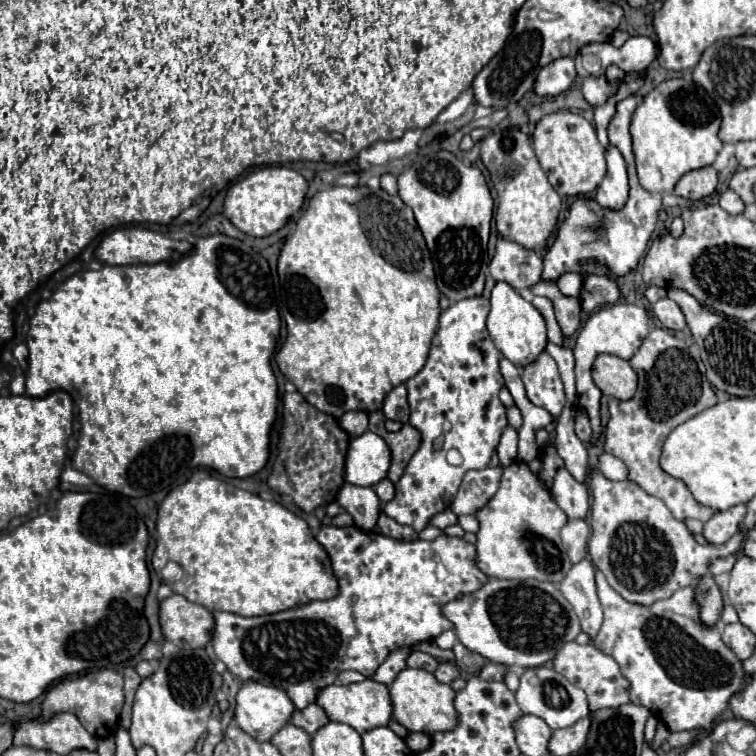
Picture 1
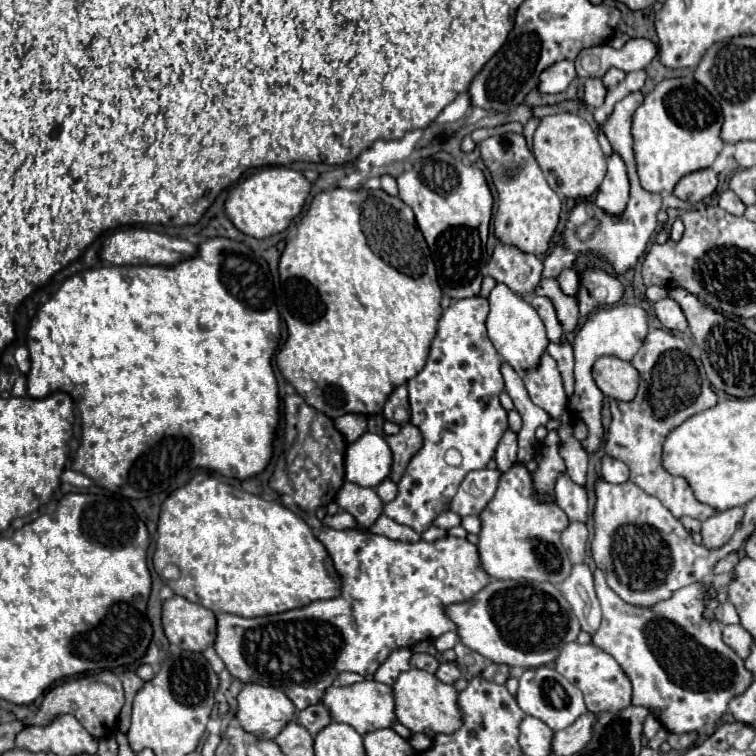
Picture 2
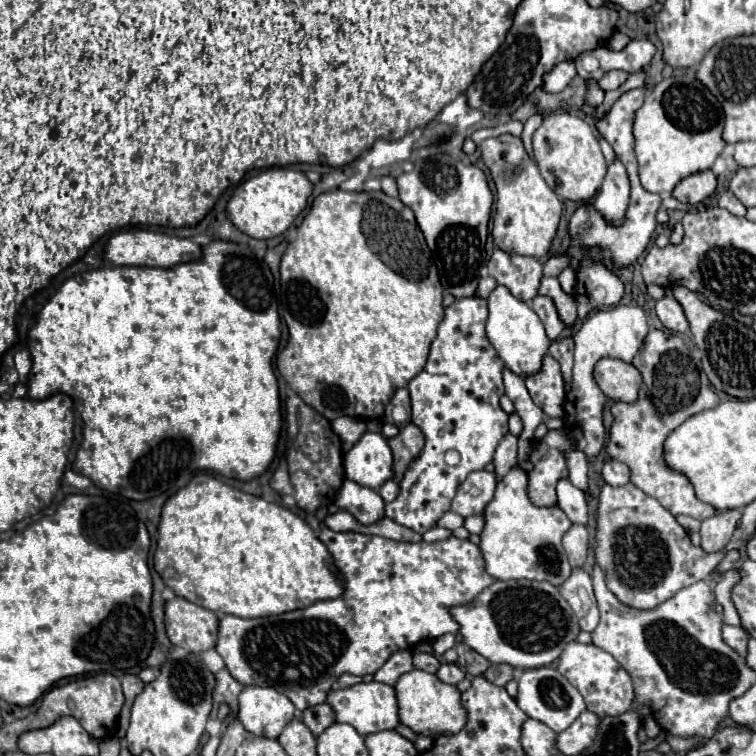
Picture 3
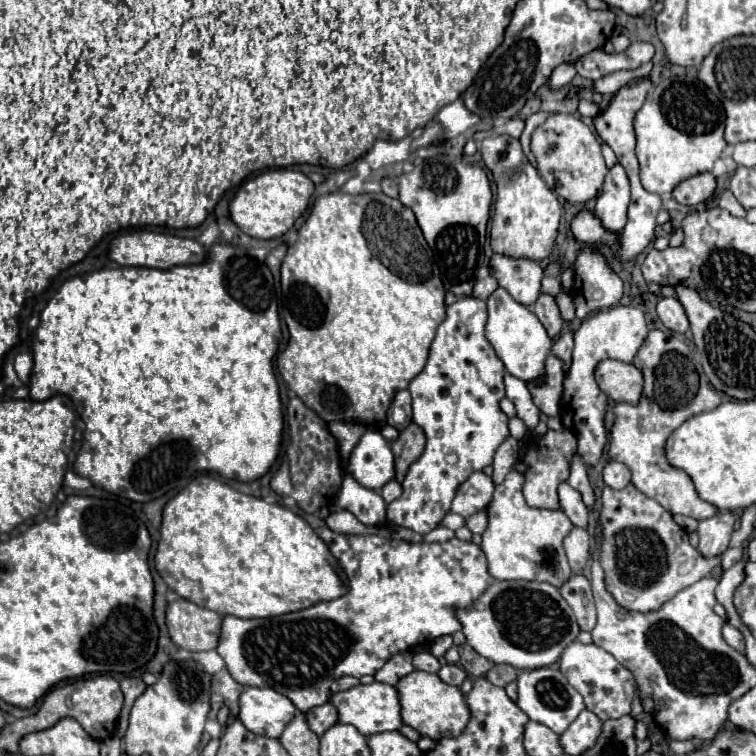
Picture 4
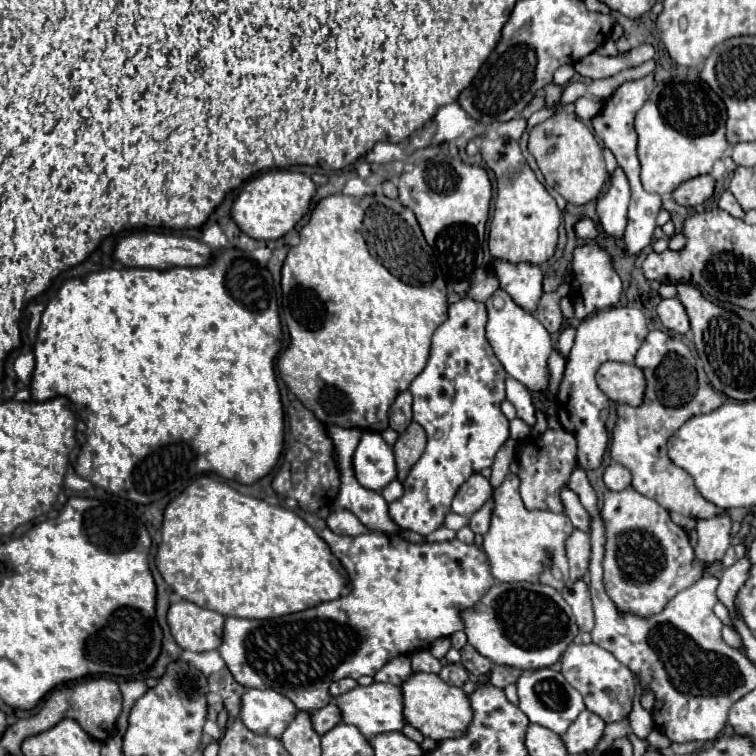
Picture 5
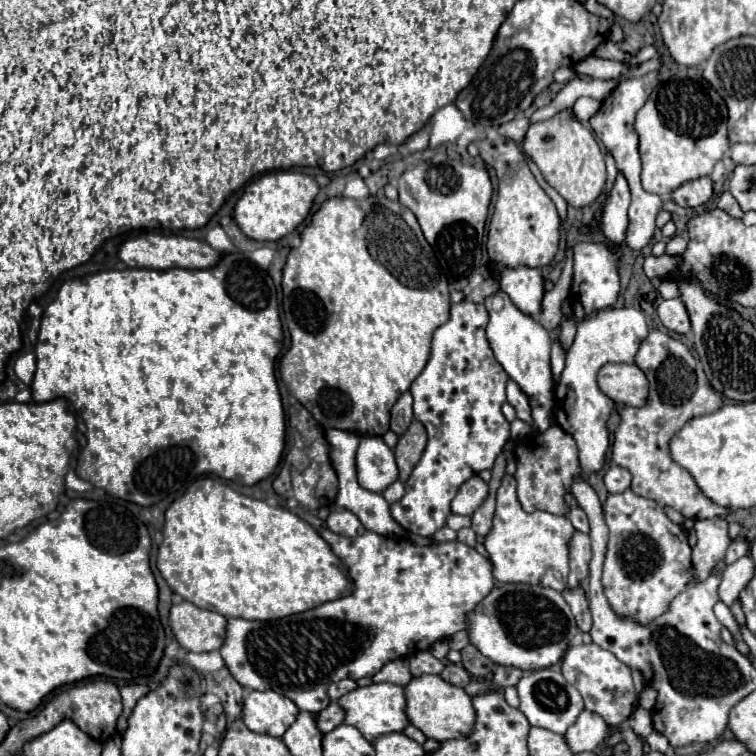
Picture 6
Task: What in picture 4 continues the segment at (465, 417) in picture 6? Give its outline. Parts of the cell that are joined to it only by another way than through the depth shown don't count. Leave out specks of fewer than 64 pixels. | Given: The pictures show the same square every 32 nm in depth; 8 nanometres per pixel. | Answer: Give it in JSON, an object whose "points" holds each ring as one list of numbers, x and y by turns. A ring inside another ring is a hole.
{"points":[[466,296,456,300,446,308,446,318,436,330,436,338,430,348,428,362,424,370,410,382,408,390,412,394,412,420,426,434,426,448,422,456,408,468,408,474,402,482,402,496,388,504,388,520,410,528,418,534,426,534,440,524,444,514,450,510,452,498,458,486,476,470,492,464,496,448,508,436,508,416,500,410,500,398,504,396,504,364,496,356,492,344,484,336,486,326,486,302,474,296],[448,452,458,452,458,462,450,466,444,456]]}

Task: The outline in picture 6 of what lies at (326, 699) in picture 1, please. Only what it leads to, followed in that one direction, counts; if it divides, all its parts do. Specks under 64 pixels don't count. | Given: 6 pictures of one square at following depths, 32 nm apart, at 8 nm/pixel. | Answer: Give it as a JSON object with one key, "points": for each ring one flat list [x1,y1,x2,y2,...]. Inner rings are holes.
{"points":[[370,684,364,688,356,688,348,694,344,694,338,700,338,706,346,712,344,722,350,726,356,726,368,742,374,742,374,738,378,738,382,734,402,732,404,726,408,726,404,688,396,686,396,684]]}

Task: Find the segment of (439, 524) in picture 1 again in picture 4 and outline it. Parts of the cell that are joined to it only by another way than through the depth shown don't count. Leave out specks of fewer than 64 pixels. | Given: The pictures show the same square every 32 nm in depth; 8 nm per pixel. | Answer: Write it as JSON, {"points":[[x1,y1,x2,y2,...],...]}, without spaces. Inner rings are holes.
{"points":[[448,512,448,514,444,516,444,520,440,522,440,526,446,526,446,528,450,528,450,530,458,530,460,526,464,526,464,522,466,522,466,518,462,518,460,514]]}

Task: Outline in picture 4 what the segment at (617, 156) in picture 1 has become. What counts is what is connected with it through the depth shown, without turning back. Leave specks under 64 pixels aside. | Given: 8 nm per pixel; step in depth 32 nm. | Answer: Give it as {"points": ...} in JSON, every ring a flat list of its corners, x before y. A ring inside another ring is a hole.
{"points":[[616,162,606,174,594,210,608,230,620,230,626,224,628,202,630,202,630,182,622,164]]}

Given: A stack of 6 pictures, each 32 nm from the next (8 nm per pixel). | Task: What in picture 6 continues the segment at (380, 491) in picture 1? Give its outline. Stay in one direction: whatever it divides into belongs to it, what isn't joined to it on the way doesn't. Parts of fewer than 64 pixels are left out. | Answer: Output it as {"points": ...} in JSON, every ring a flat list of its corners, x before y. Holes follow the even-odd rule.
{"points":[[394,482,394,484,390,484,384,492,382,492,382,496,392,504,392,502,396,502,396,500,400,500,400,496,404,496,404,486,402,486,402,482]]}

